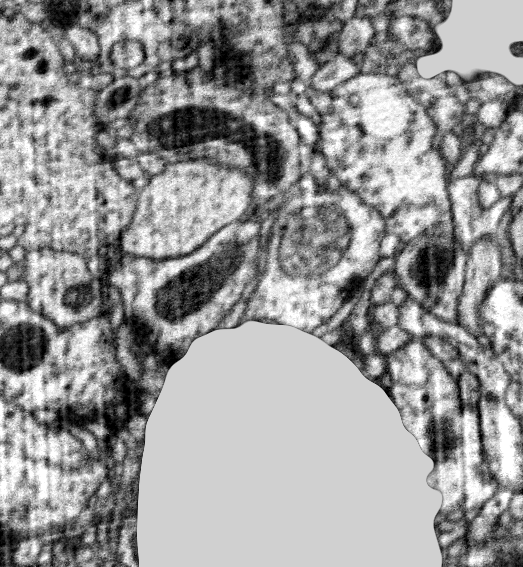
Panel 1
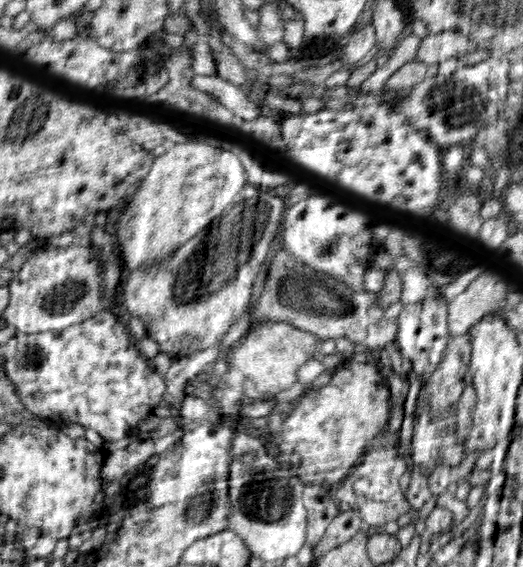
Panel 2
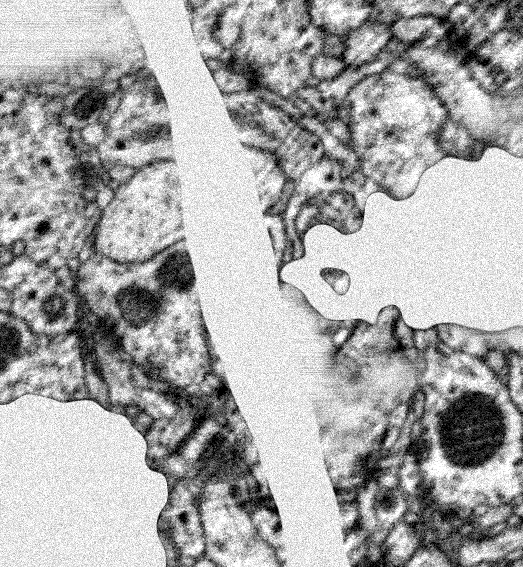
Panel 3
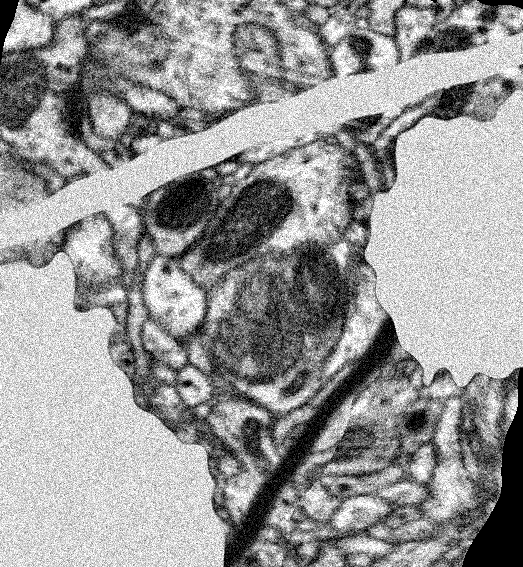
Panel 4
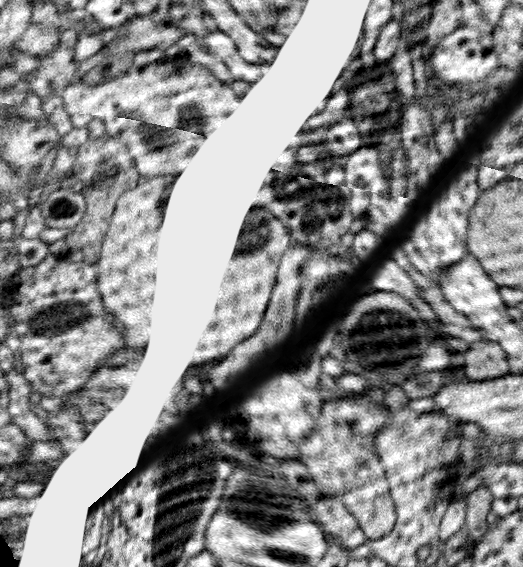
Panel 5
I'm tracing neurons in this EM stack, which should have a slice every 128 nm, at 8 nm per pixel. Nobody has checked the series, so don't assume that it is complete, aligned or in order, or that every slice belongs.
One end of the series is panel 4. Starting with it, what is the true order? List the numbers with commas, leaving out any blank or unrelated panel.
4, 5, 2, 1, 3

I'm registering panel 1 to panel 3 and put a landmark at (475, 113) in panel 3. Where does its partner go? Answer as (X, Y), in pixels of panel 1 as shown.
(453, 120)

